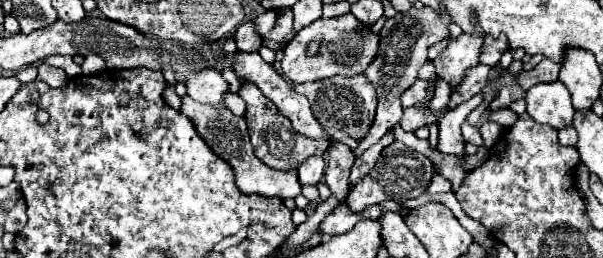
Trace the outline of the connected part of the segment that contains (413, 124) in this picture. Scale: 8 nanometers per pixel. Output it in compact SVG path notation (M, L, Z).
M407 107L403 111L403 119L401 119L401 127L405 131L417 131L421 125L429 125L429 123L435 123L435 115L427 109L427 111L421 111L421 109L415 109L415 107Z

